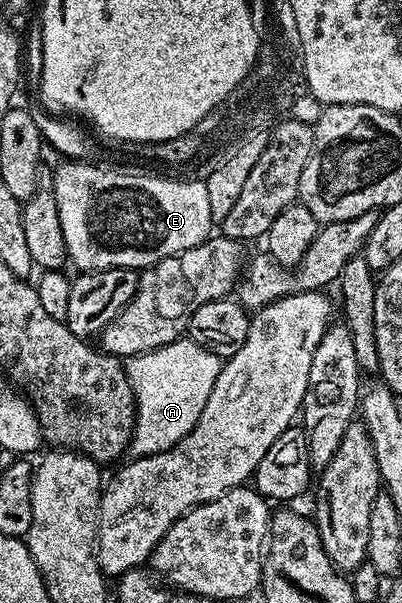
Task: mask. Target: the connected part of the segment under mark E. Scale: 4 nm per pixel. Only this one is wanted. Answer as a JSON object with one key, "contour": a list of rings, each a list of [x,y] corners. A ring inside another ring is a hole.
{"contour":[[[61,161],[57,167],[57,172],[53,175],[51,186],[55,193],[55,201],[59,205],[59,225],[63,225],[63,241],[67,241],[67,253],[69,263],[77,266],[78,272],[86,271],[106,271],[116,267],[128,267],[130,269],[148,269],[161,259],[166,259],[172,255],[178,255],[180,251],[191,249],[195,245],[205,242],[210,238],[211,229],[215,224],[211,217],[211,204],[207,198],[207,189],[200,178],[193,179],[190,183],[184,183],[181,179],[164,179],[161,175],[136,175],[133,171],[124,171],[121,167],[100,167],[94,161]]]}

